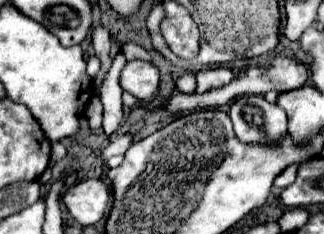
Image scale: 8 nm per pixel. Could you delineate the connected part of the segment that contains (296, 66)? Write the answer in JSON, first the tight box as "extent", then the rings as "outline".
{"extent":[168,56,308,112],"outline":[[[276,56],[268,66],[256,66],[256,68],[248,68],[246,72],[242,72],[240,76],[234,78],[234,82],[230,82],[228,86],[224,88],[216,88],[216,90],[210,90],[206,94],[176,94],[170,102],[168,102],[168,108],[172,112],[178,112],[178,110],[198,110],[198,108],[206,108],[206,106],[222,106],[226,102],[230,102],[232,98],[236,96],[242,96],[242,94],[258,94],[258,96],[264,96],[266,92],[274,90],[278,94],[282,92],[290,92],[292,88],[302,88],[308,80],[308,70],[302,62],[294,60],[294,58],[288,58],[288,56]]]}

